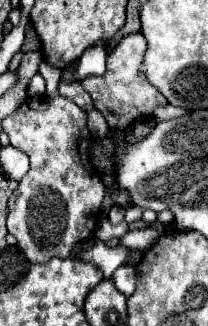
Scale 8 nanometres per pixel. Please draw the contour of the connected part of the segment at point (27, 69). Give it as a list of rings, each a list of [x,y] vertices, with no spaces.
[[[25,54],[21,64],[19,64],[19,78],[21,82],[29,82],[35,74],[37,74],[37,68],[39,68],[39,62],[43,60],[41,54]]]

